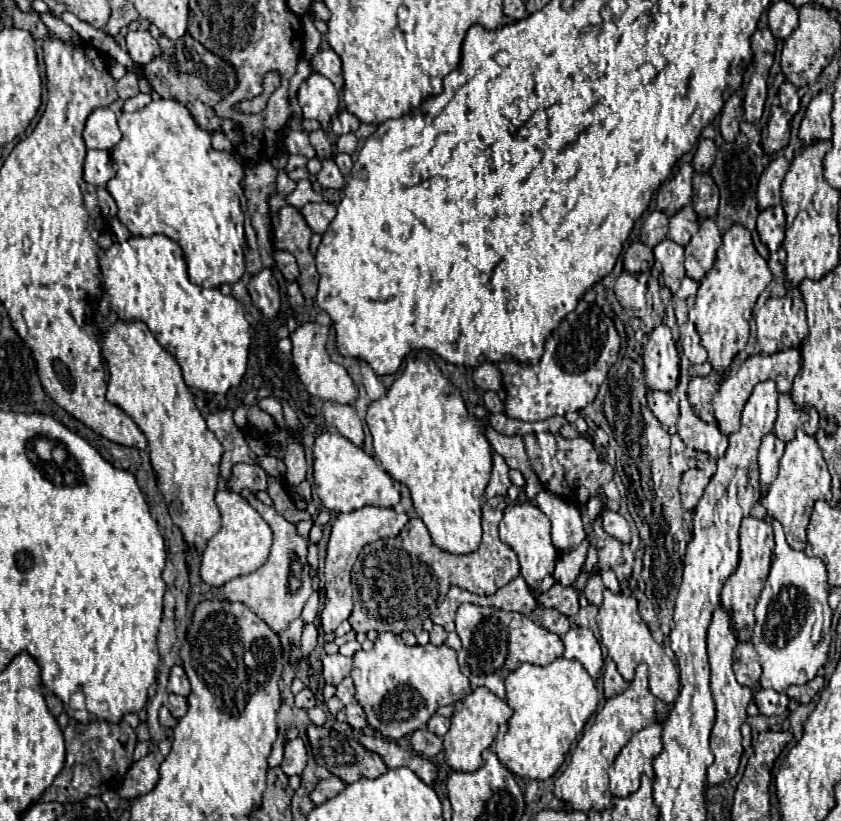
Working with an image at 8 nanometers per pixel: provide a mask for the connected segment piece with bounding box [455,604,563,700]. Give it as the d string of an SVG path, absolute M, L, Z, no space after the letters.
M461 604L455 616L457 634L461 638L461 668L467 674L473 688L483 686L491 690L501 700L505 698L503 676L515 666L529 662L537 666L547 666L559 656L563 656L563 642L557 634L537 626L531 618L519 612L505 612L499 608L483 608L475 604Z

